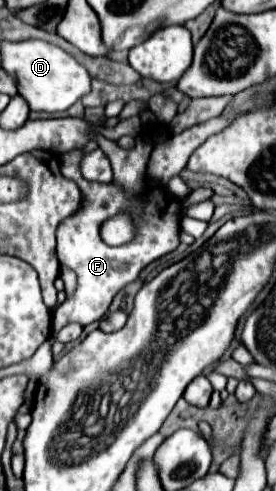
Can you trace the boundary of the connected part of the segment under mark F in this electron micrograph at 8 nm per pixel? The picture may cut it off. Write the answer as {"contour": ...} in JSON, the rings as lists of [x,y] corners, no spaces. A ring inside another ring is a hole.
{"contour":[[[76,149],[70,153],[62,155],[62,175],[70,181],[74,181],[82,195],[86,197],[84,207],[72,215],[70,219],[62,221],[58,227],[58,261],[62,267],[68,267],[76,273],[78,277],[78,285],[76,291],[54,309],[54,319],[52,319],[52,329],[60,331],[64,325],[76,321],[80,325],[88,325],[94,321],[100,321],[104,317],[104,313],[108,311],[114,295],[126,287],[128,283],[132,283],[138,273],[152,263],[154,259],[174,251],[178,247],[178,223],[180,223],[180,199],[172,197],[168,191],[164,189],[148,189],[140,201],[138,207],[134,207],[134,201],[114,183],[94,183],[94,181],[86,181],[80,171],[78,171],[78,163],[82,157],[83,151]],[[122,209],[134,209],[136,213],[140,213],[140,223],[138,223],[138,233],[134,237],[134,241],[120,245],[120,247],[110,247],[100,243],[100,225],[116,215]]]}

